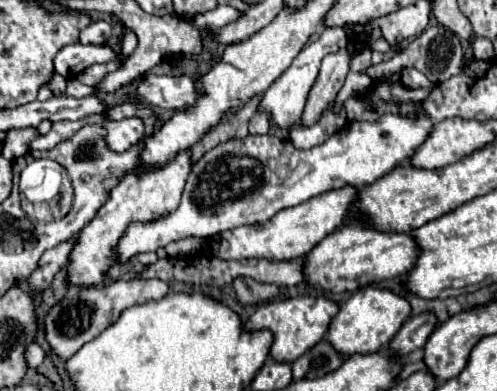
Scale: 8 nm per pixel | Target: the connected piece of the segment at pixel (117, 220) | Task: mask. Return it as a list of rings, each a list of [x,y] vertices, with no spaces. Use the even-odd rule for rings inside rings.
[[[180,150],[176,156],[172,156],[162,166],[138,166],[132,174],[126,174],[122,182],[112,190],[108,202],[98,210],[96,218],[84,226],[84,230],[76,236],[76,246],[70,254],[68,264],[68,278],[76,286],[92,286],[100,284],[106,270],[114,264],[112,248],[126,230],[126,226],[134,220],[148,222],[156,220],[160,216],[166,216],[176,210],[180,204],[180,194],[184,190],[184,182],[188,180],[188,174],[192,172],[192,152]]]

